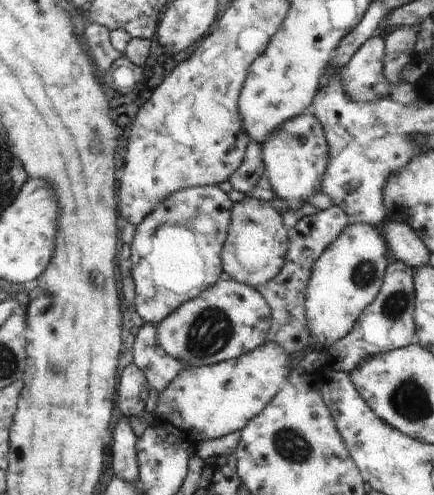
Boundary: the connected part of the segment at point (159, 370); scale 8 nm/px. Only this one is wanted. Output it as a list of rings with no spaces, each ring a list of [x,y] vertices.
[[[144,323],[139,329],[138,334],[134,337],[132,344],[132,361],[136,364],[140,371],[144,374],[144,377],[148,380],[149,387],[162,393],[172,380],[180,373],[180,370],[184,368],[184,365],[180,361],[176,361],[174,357],[170,357],[156,341],[156,324]]]

